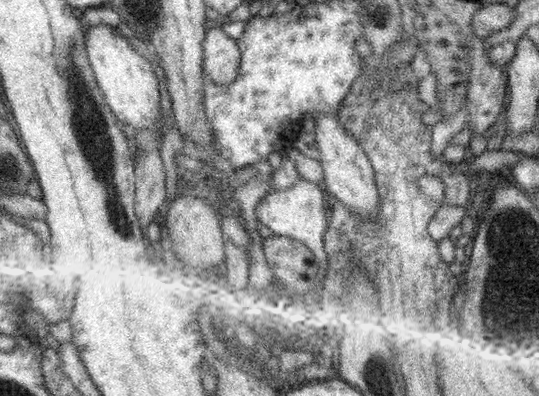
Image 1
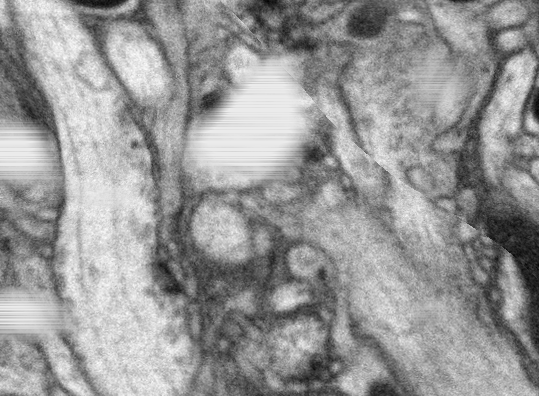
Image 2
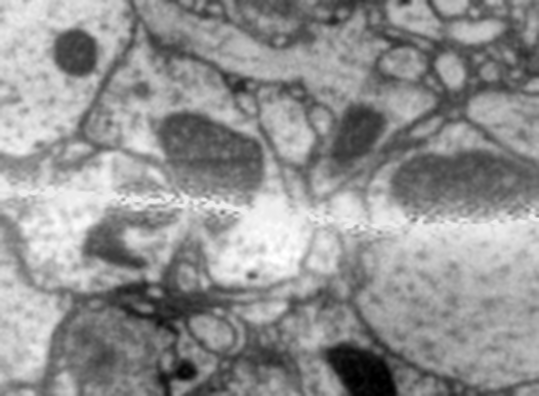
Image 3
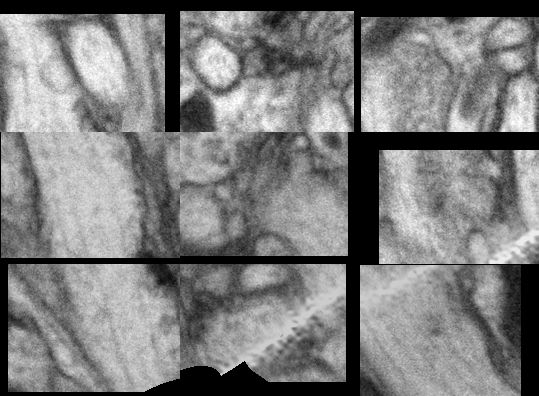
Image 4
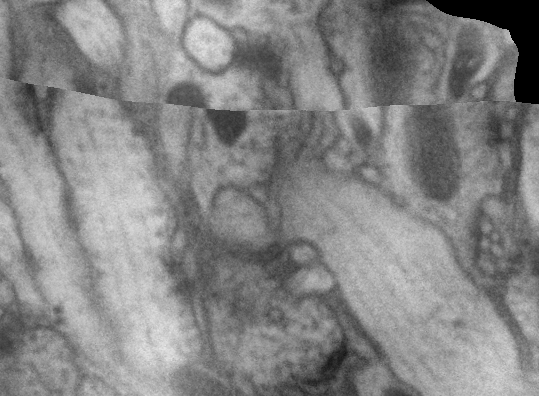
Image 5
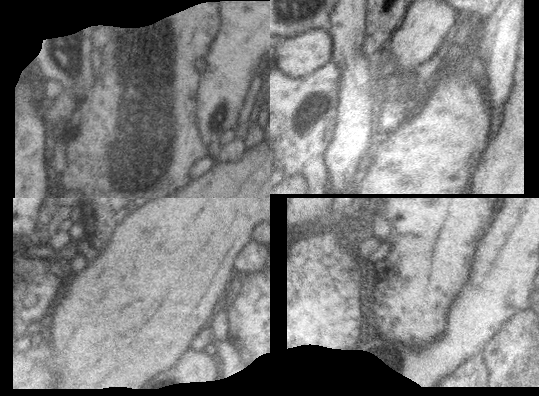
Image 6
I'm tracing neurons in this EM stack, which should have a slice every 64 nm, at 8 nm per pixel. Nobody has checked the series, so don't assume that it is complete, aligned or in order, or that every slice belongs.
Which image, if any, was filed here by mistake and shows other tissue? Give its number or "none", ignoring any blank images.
3

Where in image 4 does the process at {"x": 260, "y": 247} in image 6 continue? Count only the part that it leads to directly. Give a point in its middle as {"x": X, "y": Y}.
{"x": 257, "y": 275}

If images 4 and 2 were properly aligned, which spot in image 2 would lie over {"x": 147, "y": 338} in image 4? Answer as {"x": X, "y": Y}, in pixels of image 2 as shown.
{"x": 152, "y": 347}

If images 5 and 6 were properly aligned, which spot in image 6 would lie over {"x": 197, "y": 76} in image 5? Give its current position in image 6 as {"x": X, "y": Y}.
{"x": 308, "y": 83}

